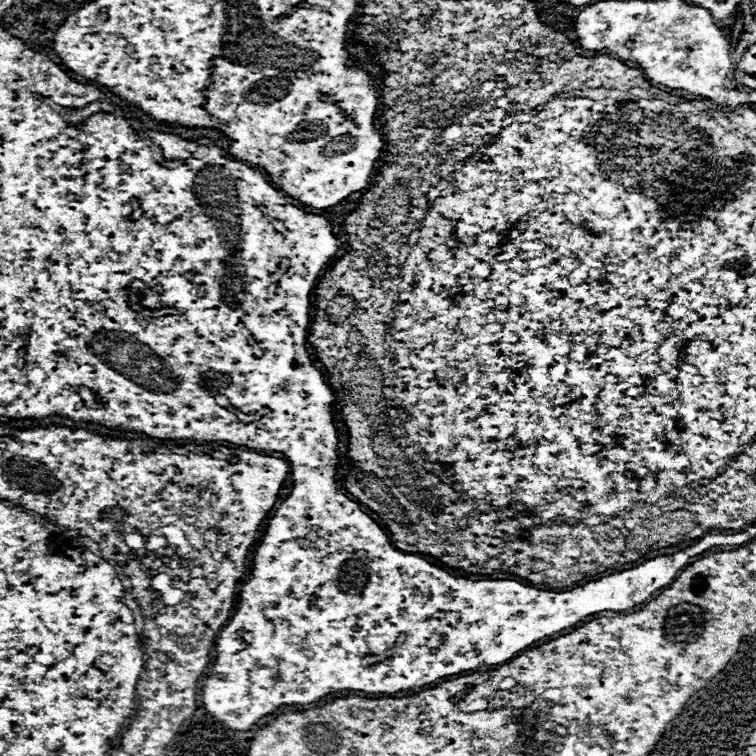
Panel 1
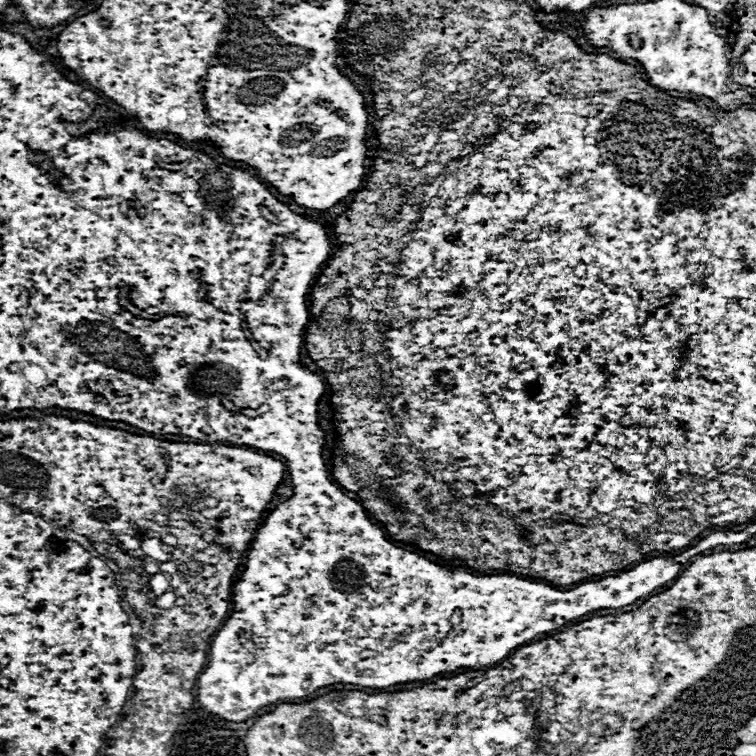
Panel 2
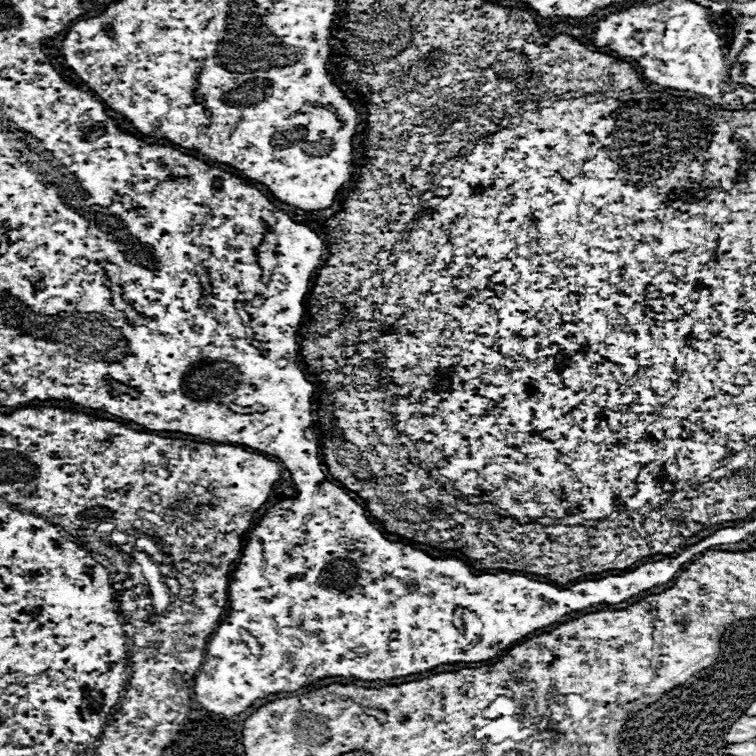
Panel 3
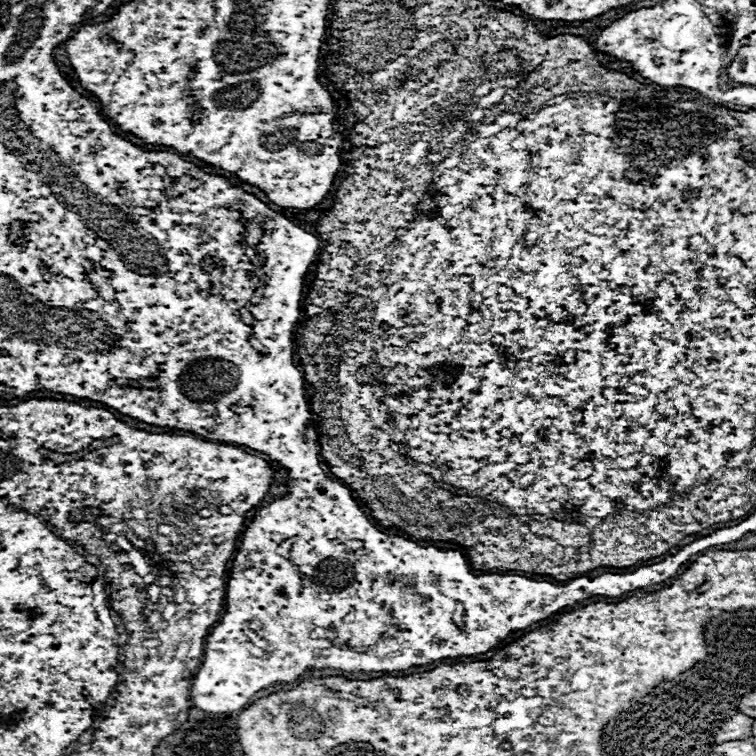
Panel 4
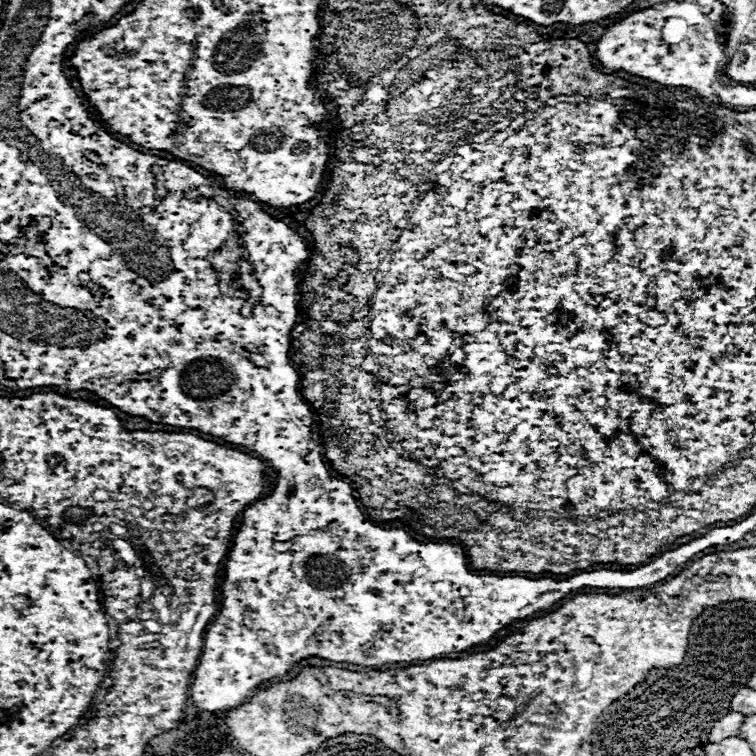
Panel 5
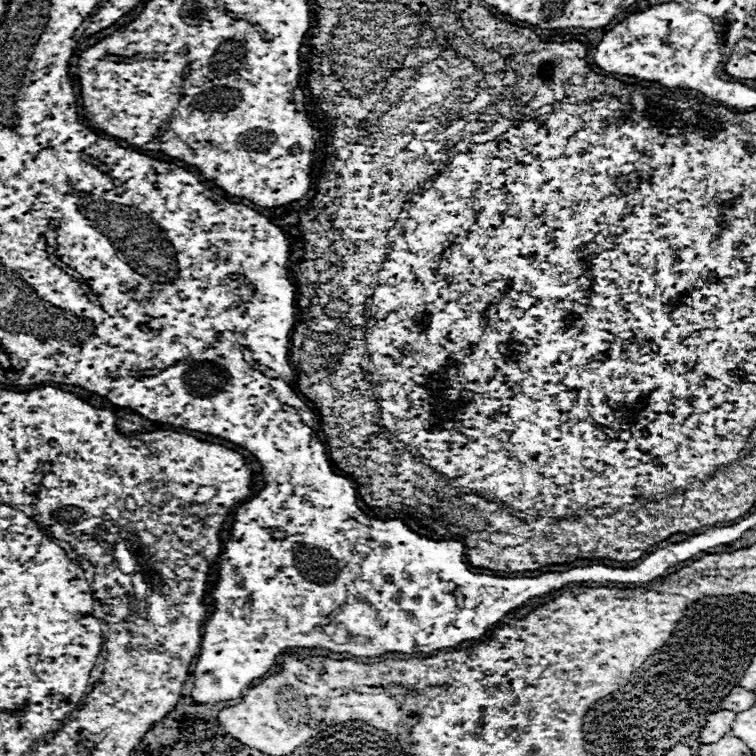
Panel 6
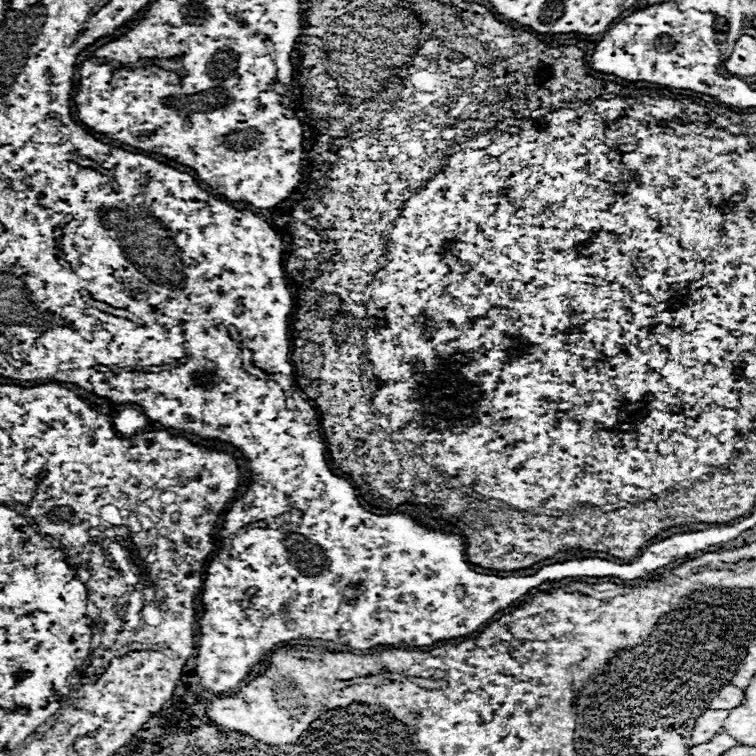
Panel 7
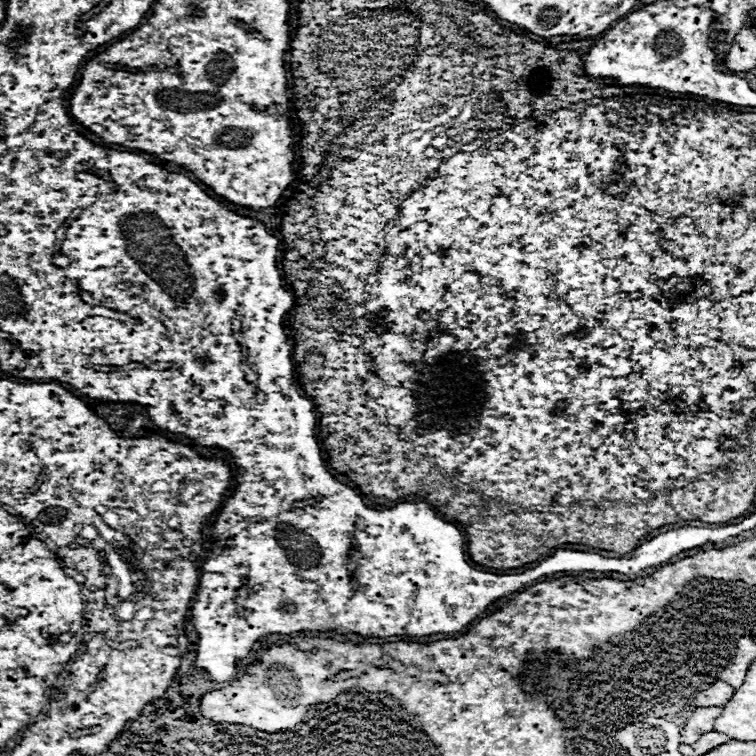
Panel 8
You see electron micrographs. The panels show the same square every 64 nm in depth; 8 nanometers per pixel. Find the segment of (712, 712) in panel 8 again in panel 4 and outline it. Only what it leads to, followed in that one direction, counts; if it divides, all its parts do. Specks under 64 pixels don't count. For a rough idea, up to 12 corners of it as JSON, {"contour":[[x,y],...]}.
{"contour":[[738,712],[716,730],[716,744],[748,739],[753,718]]}

